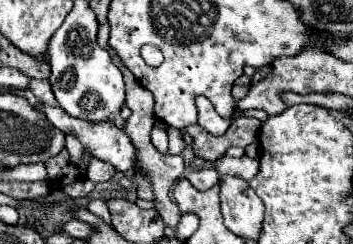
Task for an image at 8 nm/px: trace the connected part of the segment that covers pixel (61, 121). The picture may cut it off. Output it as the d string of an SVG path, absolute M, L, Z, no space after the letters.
M39 106L39 110L49 118L55 128L63 132L73 132L95 158L113 164L119 172L127 172L135 166L135 148L127 140L127 134L113 122L85 122L69 116L59 106Z

